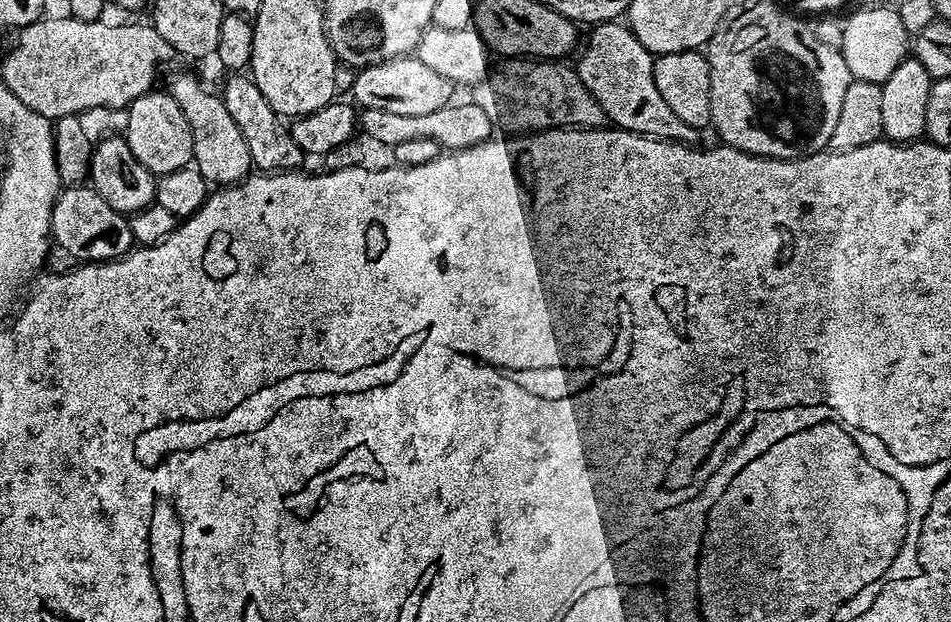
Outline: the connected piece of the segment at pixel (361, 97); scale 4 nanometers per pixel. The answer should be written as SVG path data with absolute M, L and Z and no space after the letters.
M412 54L400 56L397 60L371 64L368 68L359 69L355 76L351 99L360 108L386 110L390 114L431 114L434 110L442 110L454 100L452 81L430 70L426 62L416 59Z

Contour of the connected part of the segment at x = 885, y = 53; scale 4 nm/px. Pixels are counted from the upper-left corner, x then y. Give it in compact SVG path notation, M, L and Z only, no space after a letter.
M895 7L864 8L856 12L844 24L844 33L840 36L838 47L850 66L853 80L865 80L881 85L898 70L903 60L910 56L910 33L902 26Z

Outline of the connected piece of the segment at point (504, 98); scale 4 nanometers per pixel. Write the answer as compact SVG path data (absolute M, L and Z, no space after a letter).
M504 58L501 64L491 69L486 78L471 85L471 103L476 104L486 113L486 118L497 129L505 128L508 134L531 134L546 132L550 128L602 128L605 127L606 117L602 106L586 90L575 67L564 65L552 58Z

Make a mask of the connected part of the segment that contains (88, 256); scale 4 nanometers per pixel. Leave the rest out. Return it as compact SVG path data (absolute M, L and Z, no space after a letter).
M86 184L65 187L56 198L51 214L51 239L81 263L108 263L123 259L135 245L127 215L114 210L97 191Z

